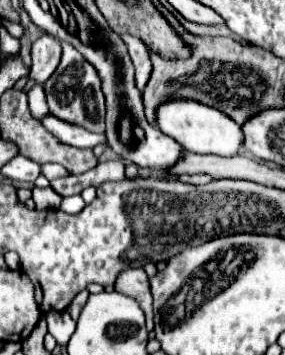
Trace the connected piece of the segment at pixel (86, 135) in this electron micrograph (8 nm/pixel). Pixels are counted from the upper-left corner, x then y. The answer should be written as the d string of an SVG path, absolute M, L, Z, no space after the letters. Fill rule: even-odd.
M52 113L44 115L40 119L40 123L44 125L44 129L48 129L60 141L64 141L68 145L74 145L74 147L96 147L98 143L104 143L106 141L104 135L90 133L90 131L86 131L80 125L74 125L74 123L68 123L68 121L62 121L62 119L54 117Z

